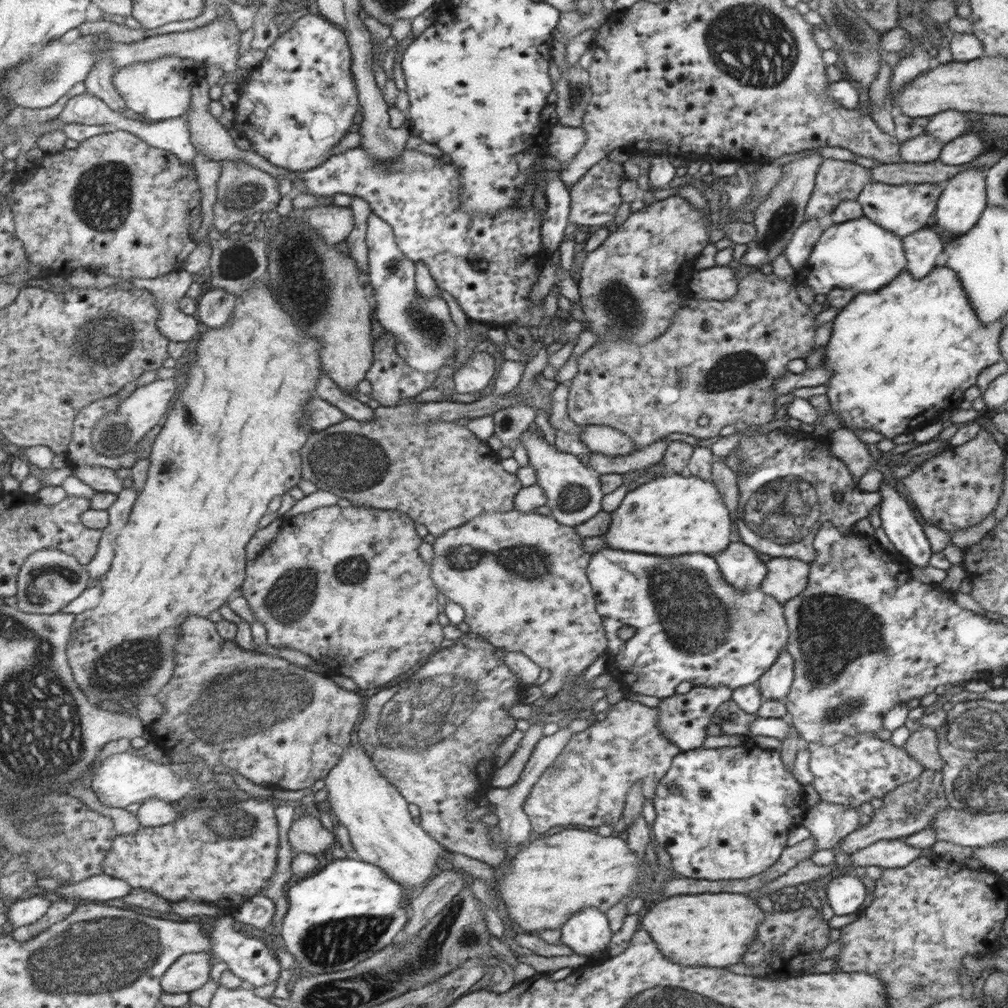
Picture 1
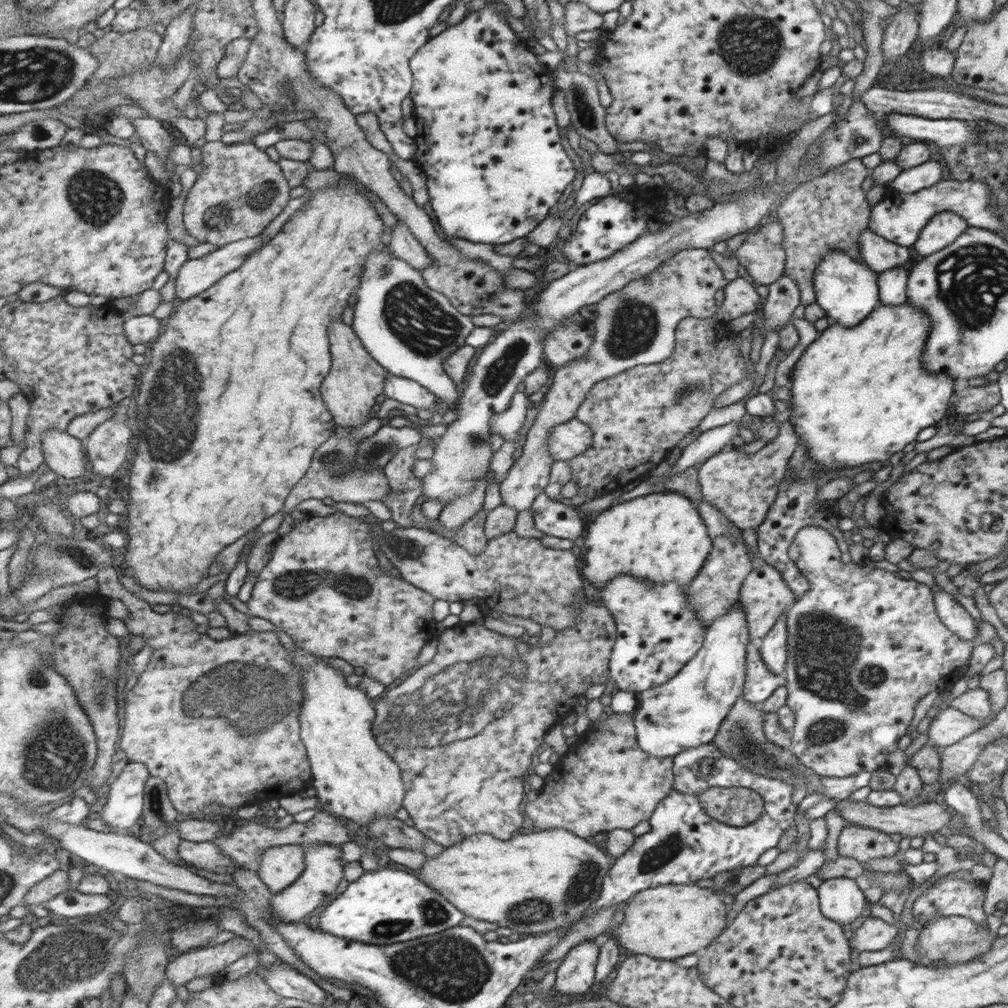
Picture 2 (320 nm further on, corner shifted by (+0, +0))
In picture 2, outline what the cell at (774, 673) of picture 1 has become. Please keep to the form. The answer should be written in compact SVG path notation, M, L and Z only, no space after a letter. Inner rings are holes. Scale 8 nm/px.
M785 613L778 617L763 639L759 648L761 660L767 665L769 672L782 675L786 668L788 650L788 629L786 628Z

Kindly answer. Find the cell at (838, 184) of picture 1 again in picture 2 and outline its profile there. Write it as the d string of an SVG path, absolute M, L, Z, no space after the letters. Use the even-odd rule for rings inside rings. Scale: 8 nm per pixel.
M860 159L847 160L807 182L799 183L778 205L775 219L782 225L782 248L786 253L783 273L795 281L800 304L806 306L816 302L811 280L814 279L816 267L828 252L842 250L862 262L859 238L862 231L869 227L871 206L861 191L861 184L870 171L861 164Z

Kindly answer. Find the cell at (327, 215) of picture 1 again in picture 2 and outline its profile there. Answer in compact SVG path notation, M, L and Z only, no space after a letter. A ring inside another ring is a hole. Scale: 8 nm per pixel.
M264 235L249 236L245 240L237 240L231 244L217 248L202 257L191 259L179 269L179 274L176 279L175 289L177 301L192 299L194 296L199 296L207 289L211 288L219 280L225 278L235 272L247 260L247 257L263 248L272 238L264 238Z

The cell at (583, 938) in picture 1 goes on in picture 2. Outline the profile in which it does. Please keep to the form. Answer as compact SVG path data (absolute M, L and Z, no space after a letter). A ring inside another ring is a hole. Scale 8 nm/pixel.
M593 939L583 940L569 949L555 970L551 993L569 996L569 992L587 992L593 984L593 968L599 950Z

